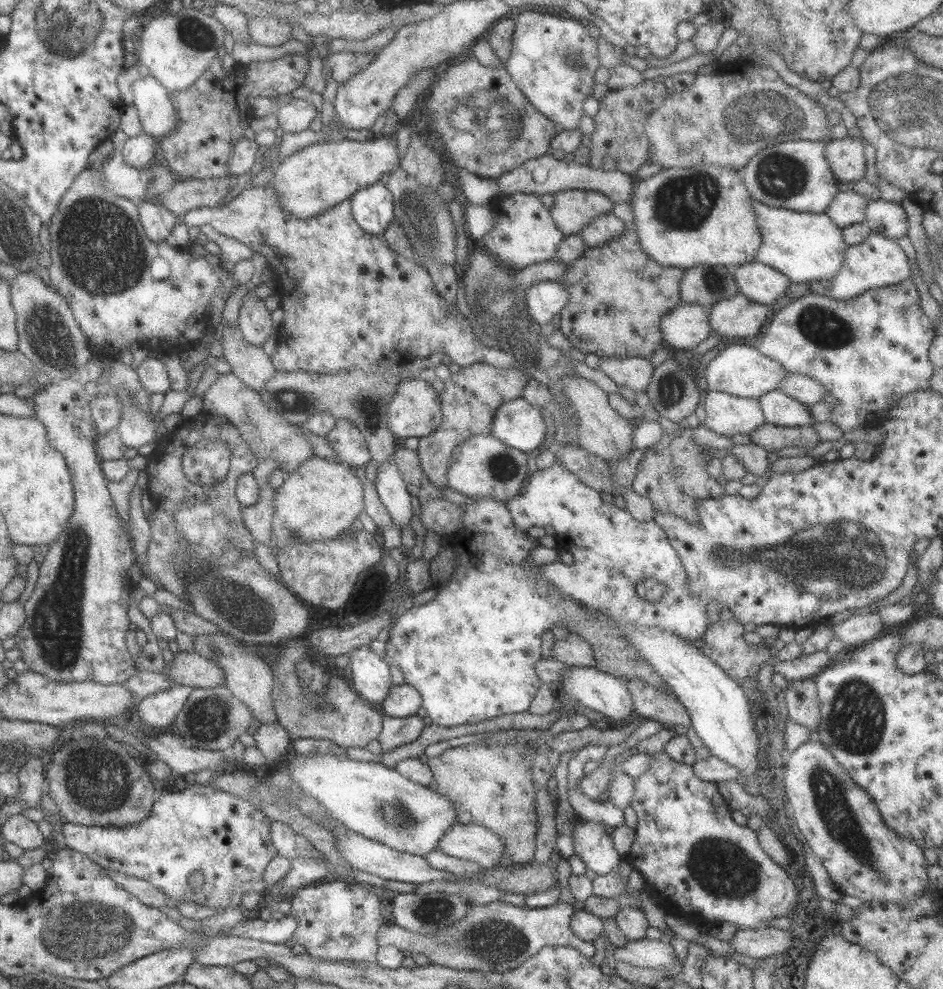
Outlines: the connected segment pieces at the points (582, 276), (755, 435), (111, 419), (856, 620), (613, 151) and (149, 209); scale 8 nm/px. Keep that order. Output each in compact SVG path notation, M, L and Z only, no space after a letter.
M627 228L619 237L601 247L586 248L581 257L568 264L565 274L558 280L568 292L567 304L557 316L560 319L559 330L583 354L649 359L655 350L664 346L660 320L681 301L679 285L683 273L681 267L668 267L651 260L641 250L637 233L633 228Z
M763 423L749 436L752 442L759 447L763 447L765 452L778 451L785 446L796 446L809 450L821 442L812 425L778 427Z
M111 392L89 398L90 415L98 436L103 436L118 426L120 417L118 400L119 397Z
M876 612L867 615L852 615L847 620L831 626L833 637L845 642L849 650L862 647L865 643L876 639L882 628L883 623Z
M644 79L641 84L609 89L598 102L598 110L592 117L594 130L589 145L591 169L618 171L635 177L643 164L649 163L650 145L643 132L643 123L651 112L663 103L665 85L653 79Z
M138 201L136 207L142 229L147 238L151 242L165 241L178 218L155 201L152 203Z

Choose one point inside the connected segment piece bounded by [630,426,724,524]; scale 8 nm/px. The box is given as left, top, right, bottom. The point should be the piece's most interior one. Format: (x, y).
(677, 491)

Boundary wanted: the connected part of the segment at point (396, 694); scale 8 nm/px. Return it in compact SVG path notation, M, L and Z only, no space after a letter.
M400 684L392 686L387 691L387 696L382 702L379 709L382 714L393 716L394 718L406 718L414 716L421 708L421 695L408 684Z

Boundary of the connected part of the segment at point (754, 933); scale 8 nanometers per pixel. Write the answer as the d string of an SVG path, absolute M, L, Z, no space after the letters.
M765 926L756 929L736 929L728 942L734 952L749 958L764 959L789 948L791 939L789 929Z

